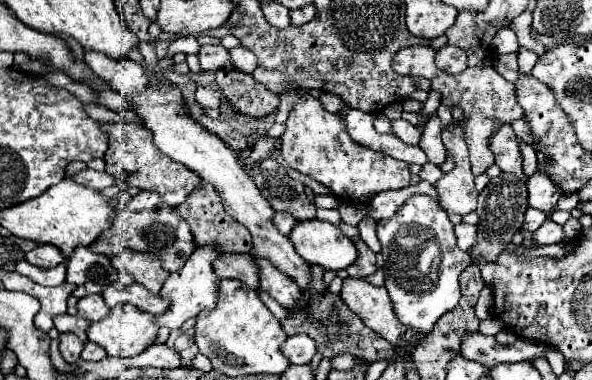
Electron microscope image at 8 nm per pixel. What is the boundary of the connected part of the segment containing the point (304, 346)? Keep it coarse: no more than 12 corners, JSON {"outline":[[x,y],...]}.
{"outline":[[296,334],[282,344],[292,364],[308,364],[316,354],[316,342]]}

